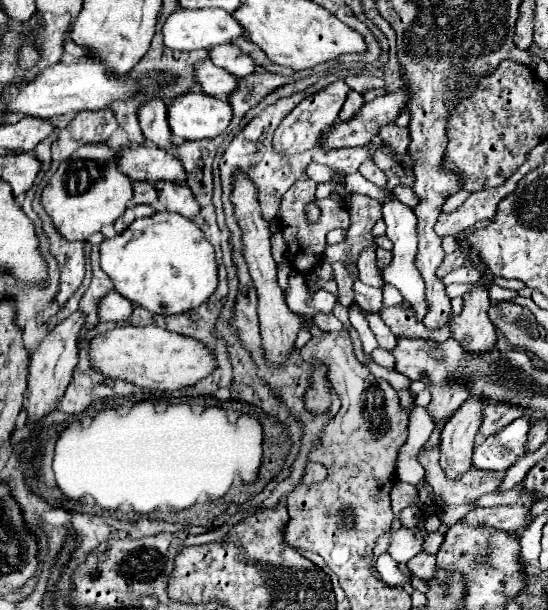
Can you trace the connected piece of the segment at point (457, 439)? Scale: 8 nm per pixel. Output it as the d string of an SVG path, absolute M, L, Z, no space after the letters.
M466 400L460 412L456 412L456 416L452 416L442 430L440 466L448 480L458 480L472 466L472 448L476 442L482 408L484 404L480 404L480 400Z

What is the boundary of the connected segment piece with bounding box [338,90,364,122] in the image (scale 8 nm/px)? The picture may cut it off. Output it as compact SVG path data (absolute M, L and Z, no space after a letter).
M350 90L350 94L348 94L348 98L346 98L346 102L344 102L344 106L342 106L338 118L340 118L342 122L344 122L344 120L350 120L350 118L352 118L360 108L362 108L362 104L364 104L362 94Z

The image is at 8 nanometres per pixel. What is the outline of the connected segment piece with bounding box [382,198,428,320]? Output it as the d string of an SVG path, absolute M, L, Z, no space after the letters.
M388 198L382 202L382 214L384 214L384 222L386 222L386 236L392 240L394 248L392 248L392 262L382 268L382 278L386 284L392 284L394 288L400 290L400 294L410 302L410 306L414 308L418 320L422 320L428 312L428 302L424 296L424 280L420 276L420 272L416 270L416 244L418 244L418 236L416 236L416 216L412 212L412 208L408 208L406 204L402 204L396 198Z

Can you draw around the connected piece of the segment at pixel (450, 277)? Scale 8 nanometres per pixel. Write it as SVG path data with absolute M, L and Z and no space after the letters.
M460 267L447 274L442 281L446 286L453 283L472 284L477 282L481 275L475 268Z

